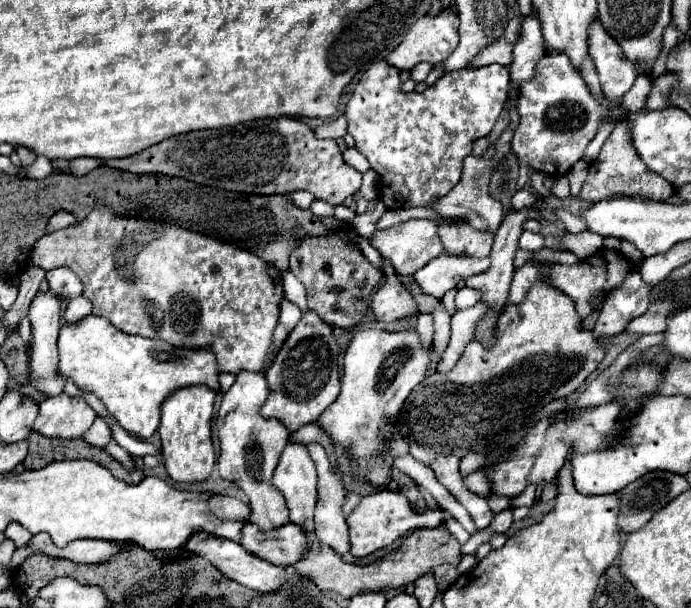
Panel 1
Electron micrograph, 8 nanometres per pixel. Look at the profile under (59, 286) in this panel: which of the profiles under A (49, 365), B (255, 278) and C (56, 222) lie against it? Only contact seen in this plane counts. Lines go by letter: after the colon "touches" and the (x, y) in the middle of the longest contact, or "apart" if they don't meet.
A: touches (55, 295)
B: touches (73, 273)
C: apart

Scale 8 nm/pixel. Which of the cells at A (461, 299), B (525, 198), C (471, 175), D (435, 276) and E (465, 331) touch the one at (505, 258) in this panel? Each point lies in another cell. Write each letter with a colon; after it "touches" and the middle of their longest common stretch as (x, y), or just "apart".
A: touches (475, 289)
B: touches (521, 208)
C: touches (501, 220)
D: touches (482, 271)
E: touches (480, 319)

